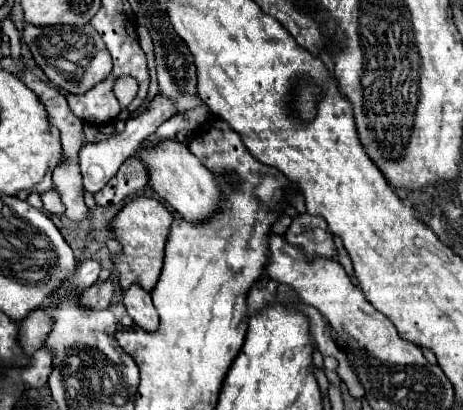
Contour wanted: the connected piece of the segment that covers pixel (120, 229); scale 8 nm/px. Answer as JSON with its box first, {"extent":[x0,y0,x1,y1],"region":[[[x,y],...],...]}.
{"extent":[111,197,173,291],"region":[[[137,197],[117,213],[117,217],[111,223],[111,229],[115,233],[115,239],[123,245],[123,251],[113,257],[121,289],[129,289],[133,283],[137,283],[143,289],[153,291],[163,267],[163,253],[171,231],[171,223],[173,215],[159,201],[149,197]]]}

